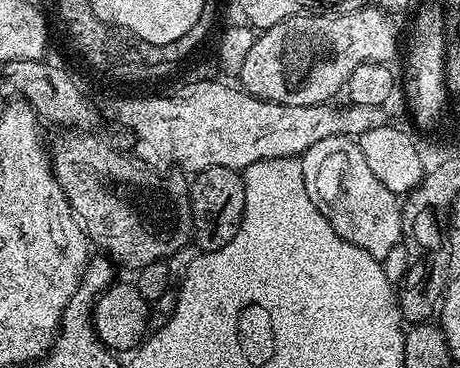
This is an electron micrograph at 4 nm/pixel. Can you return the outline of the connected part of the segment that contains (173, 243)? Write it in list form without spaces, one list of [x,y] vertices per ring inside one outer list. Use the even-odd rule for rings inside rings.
[[[58,130],[48,144],[50,163],[54,166],[54,176],[60,182],[86,239],[94,244],[99,253],[105,254],[115,265],[137,270],[169,261],[185,244],[192,240],[190,222],[190,194],[185,183],[173,184],[165,180],[161,171],[150,168],[129,151],[121,152],[106,140],[93,136],[90,130]]]

